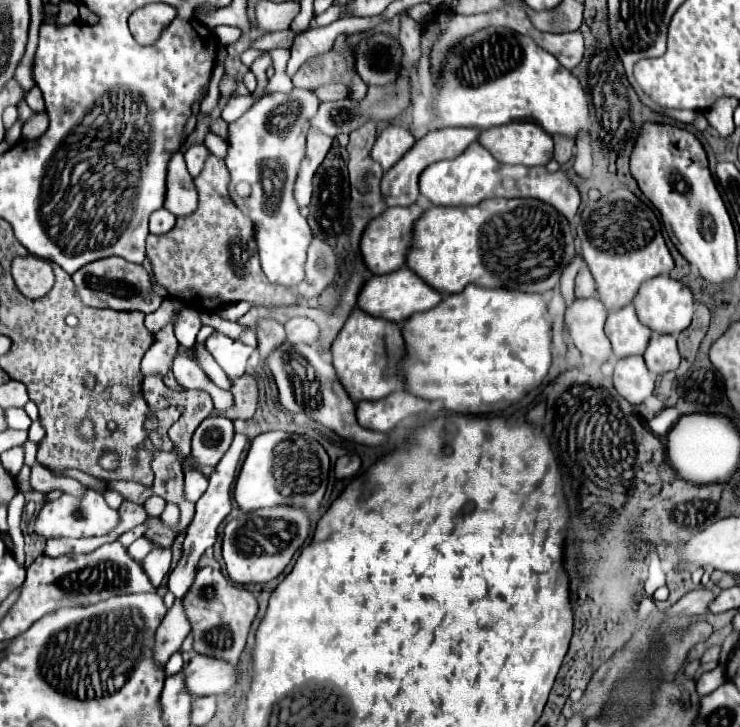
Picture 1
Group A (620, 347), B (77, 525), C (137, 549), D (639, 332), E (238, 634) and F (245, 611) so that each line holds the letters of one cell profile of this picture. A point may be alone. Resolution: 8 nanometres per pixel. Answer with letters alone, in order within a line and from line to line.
A D
B
C
E F

